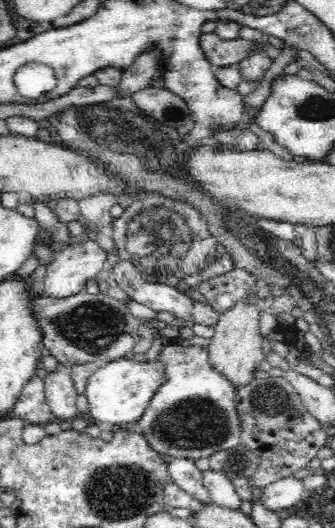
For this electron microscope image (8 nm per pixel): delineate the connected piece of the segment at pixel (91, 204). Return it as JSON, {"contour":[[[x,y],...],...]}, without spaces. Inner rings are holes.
{"contour":[[[96,194],[88,196],[79,201],[81,215],[89,222],[90,229],[100,232],[100,234],[112,234],[112,220],[110,207],[114,206],[117,199],[113,194]]]}

